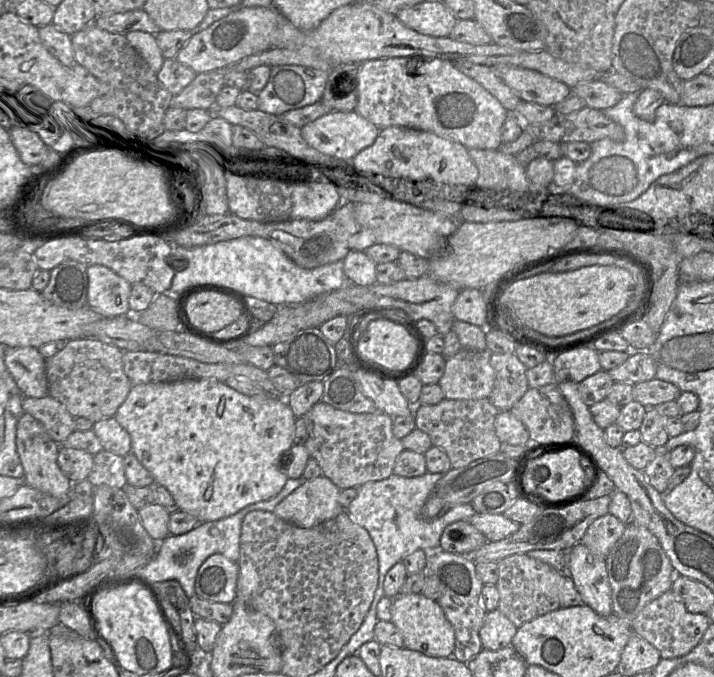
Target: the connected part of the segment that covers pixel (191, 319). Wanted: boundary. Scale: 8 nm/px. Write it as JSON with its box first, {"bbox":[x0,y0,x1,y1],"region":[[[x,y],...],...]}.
{"bbox":[181,292,240,331],"region":[[[200,292],[184,298],[181,309],[188,325],[197,331],[220,331],[240,318],[239,304],[232,298]]]}

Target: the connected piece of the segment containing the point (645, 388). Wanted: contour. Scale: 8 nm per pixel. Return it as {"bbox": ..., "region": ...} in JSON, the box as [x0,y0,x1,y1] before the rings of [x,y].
{"bbox":[633,378,681,408],"region":[[[654,378],[633,385],[633,400],[646,408],[652,408],[661,403],[675,401],[681,391],[672,383]]]}

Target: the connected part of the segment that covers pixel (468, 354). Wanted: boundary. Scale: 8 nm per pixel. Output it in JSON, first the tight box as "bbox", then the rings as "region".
{"bbox":[438,349,495,398],"region":[[[461,349],[446,359],[445,370],[438,384],[444,398],[488,398],[494,386],[495,371],[490,364],[490,352]]]}

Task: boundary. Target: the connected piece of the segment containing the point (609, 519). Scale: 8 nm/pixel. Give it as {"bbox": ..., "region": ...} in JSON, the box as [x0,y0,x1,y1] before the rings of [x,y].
{"bbox":[581,513,625,558],"region":[[[608,513],[592,522],[581,539],[581,543],[592,553],[606,558],[623,535],[625,528],[625,523]]]}

